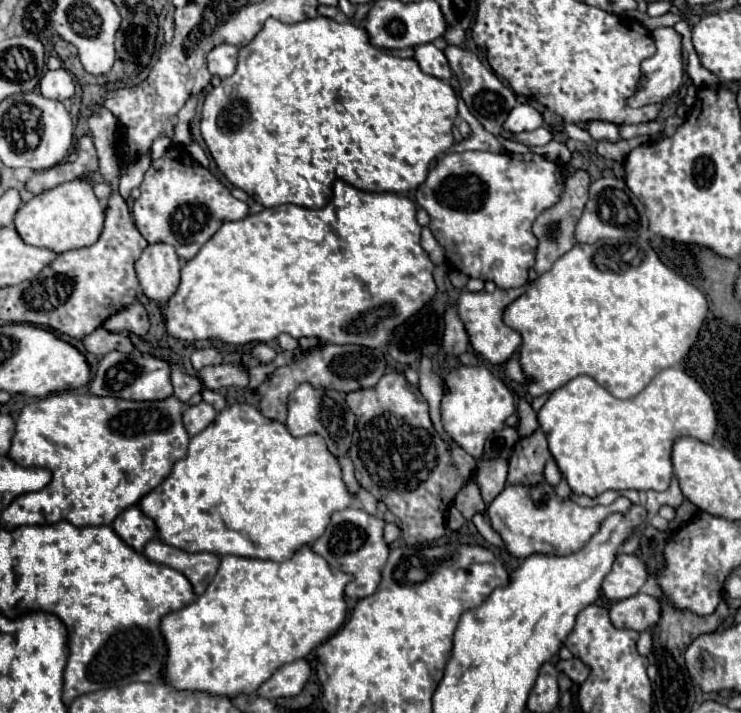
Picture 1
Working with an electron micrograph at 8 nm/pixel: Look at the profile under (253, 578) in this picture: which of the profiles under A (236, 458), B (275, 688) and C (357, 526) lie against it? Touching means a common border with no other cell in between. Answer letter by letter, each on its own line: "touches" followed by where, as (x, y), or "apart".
A: touches (266, 559)
B: touches (278, 668)
C: touches (335, 567)

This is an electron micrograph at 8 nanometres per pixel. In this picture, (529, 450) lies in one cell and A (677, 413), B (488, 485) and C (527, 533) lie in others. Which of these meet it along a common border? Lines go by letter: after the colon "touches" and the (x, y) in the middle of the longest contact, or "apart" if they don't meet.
A: touches (546, 440)
B: touches (507, 471)
C: touches (525, 483)

